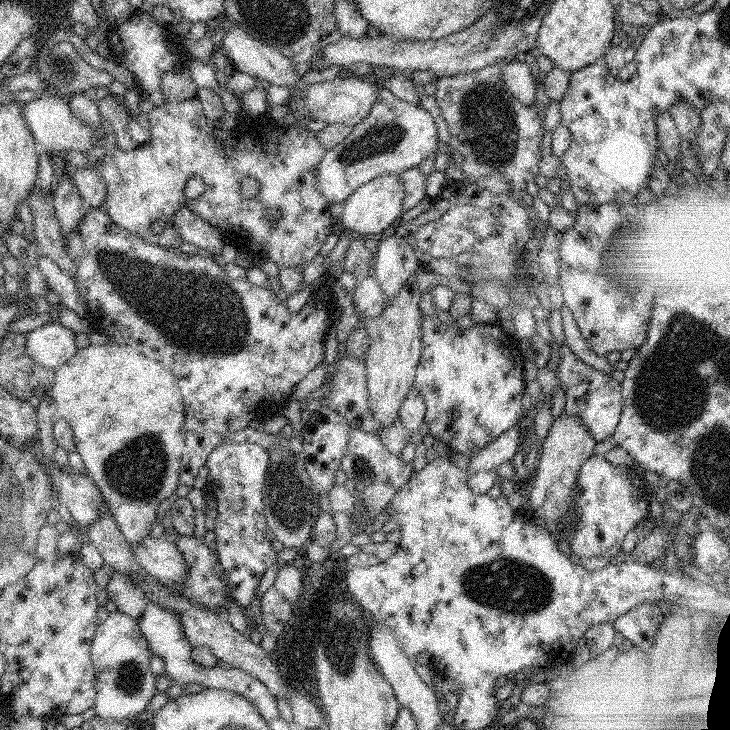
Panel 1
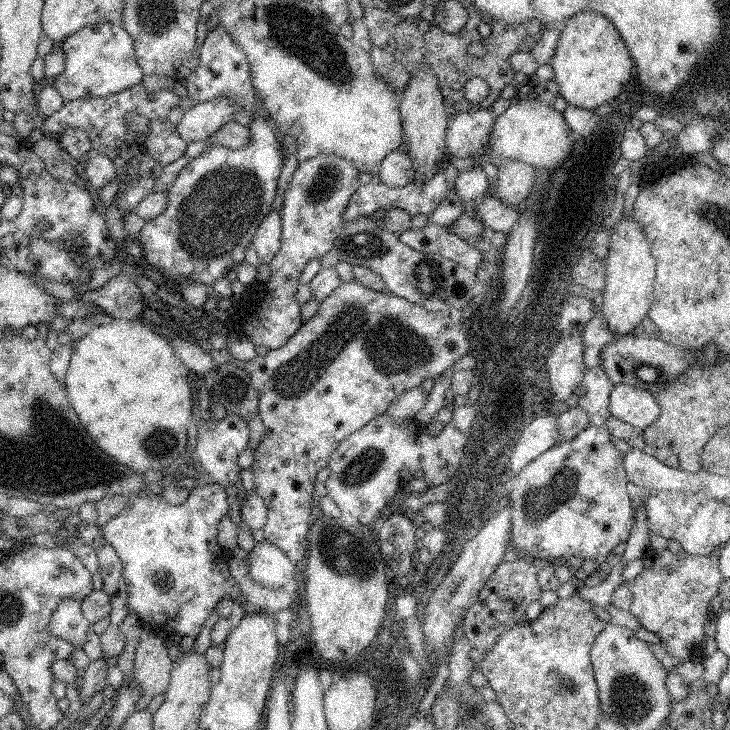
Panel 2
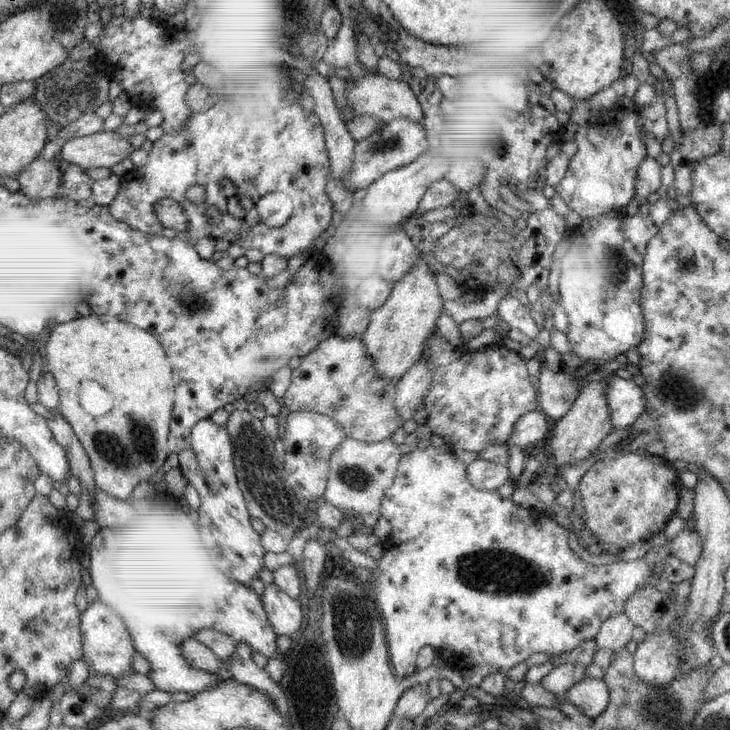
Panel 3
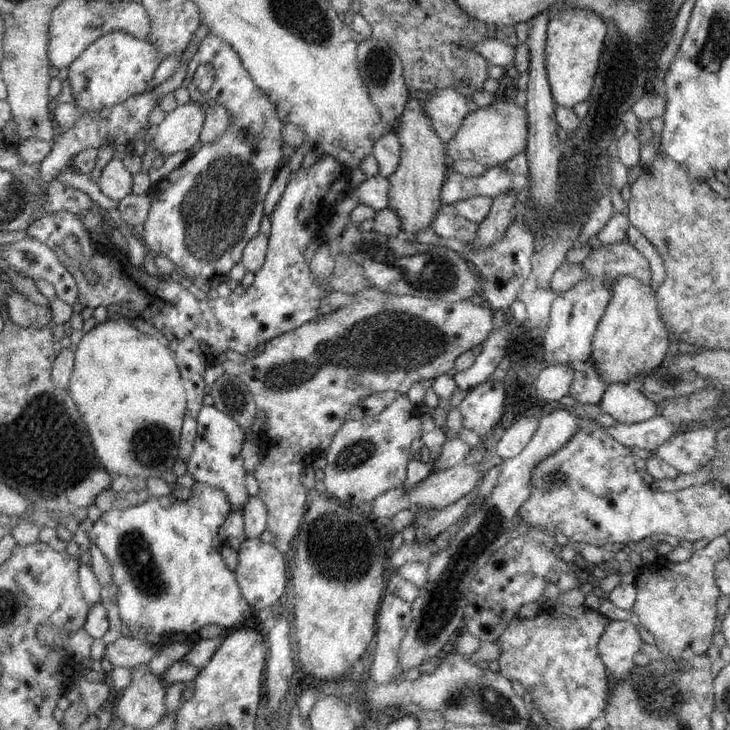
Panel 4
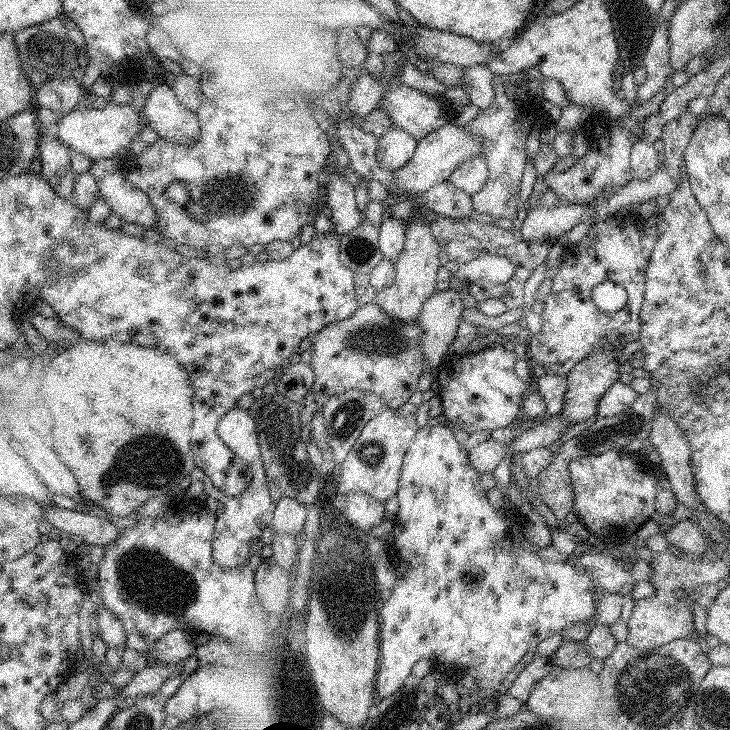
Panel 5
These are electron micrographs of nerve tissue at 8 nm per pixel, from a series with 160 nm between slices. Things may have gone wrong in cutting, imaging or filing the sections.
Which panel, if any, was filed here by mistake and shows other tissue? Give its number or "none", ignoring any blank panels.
none

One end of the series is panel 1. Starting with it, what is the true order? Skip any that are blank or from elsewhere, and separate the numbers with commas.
1, 3, 5, 4, 2

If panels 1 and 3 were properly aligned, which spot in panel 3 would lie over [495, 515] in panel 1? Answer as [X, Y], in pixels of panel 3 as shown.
[504, 503]

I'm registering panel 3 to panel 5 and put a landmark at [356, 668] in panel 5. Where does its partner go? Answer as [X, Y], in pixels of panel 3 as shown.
[371, 661]

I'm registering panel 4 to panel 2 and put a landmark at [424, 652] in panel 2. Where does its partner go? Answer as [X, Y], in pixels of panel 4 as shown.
[419, 633]

